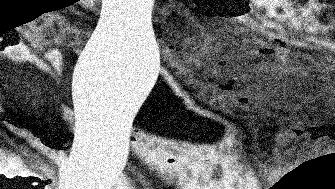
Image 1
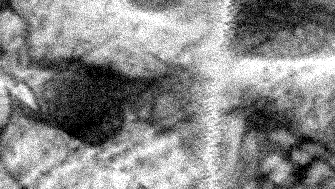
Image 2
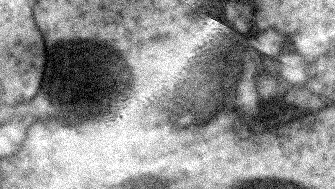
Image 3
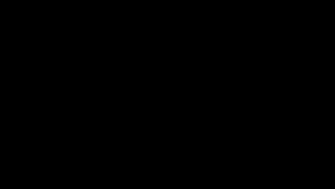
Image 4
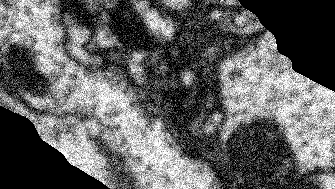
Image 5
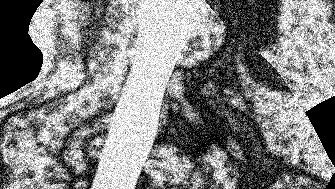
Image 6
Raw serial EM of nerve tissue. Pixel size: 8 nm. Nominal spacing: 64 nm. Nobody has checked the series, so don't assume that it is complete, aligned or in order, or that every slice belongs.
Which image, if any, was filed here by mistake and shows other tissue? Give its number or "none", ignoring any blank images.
1

